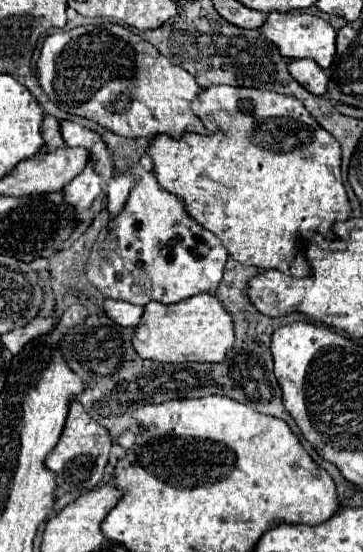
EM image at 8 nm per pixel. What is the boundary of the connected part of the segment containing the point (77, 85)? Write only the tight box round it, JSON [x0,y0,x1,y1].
[37,23,209,139]

